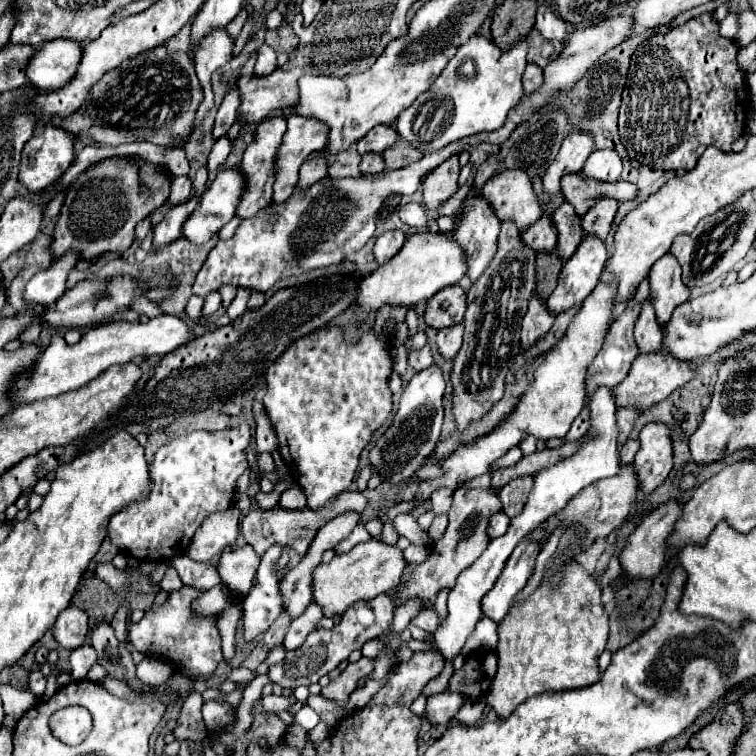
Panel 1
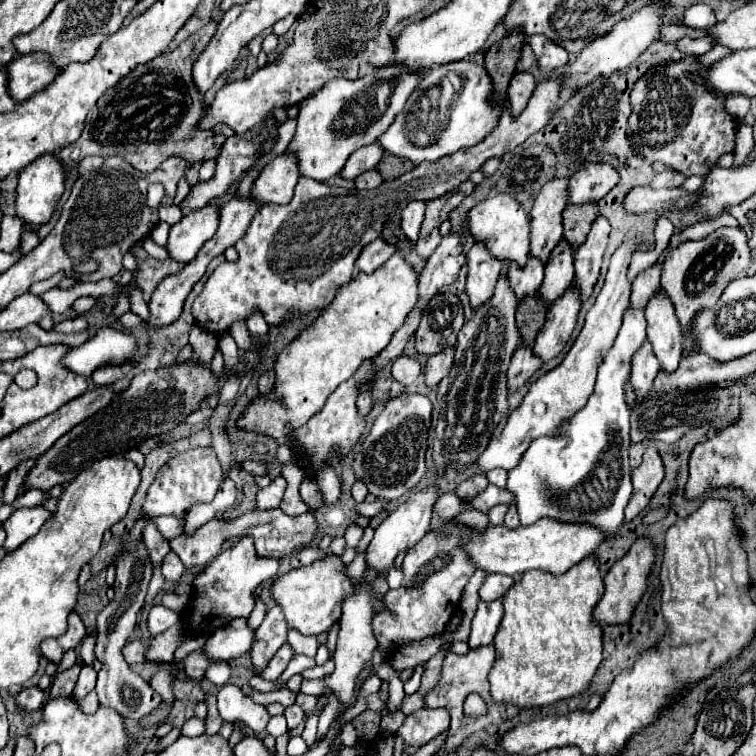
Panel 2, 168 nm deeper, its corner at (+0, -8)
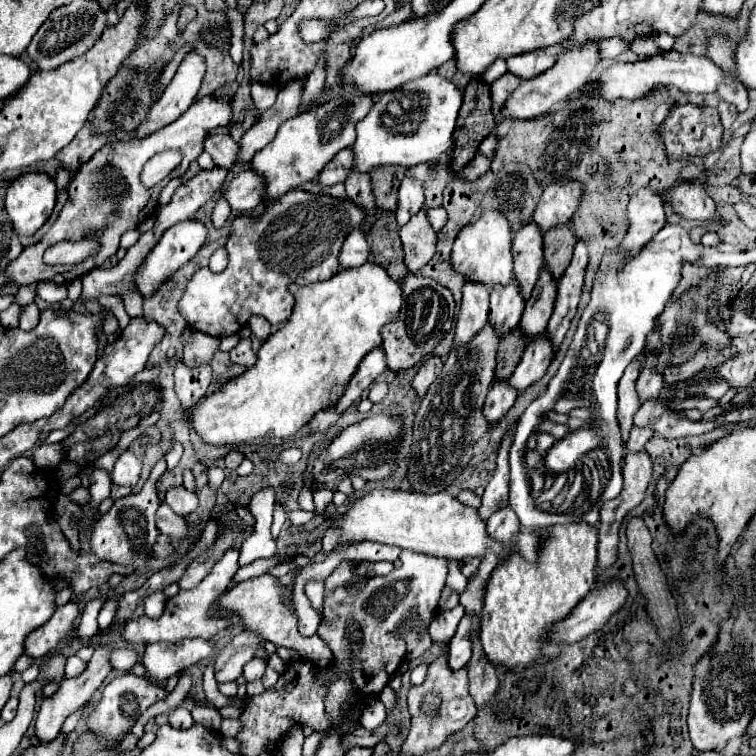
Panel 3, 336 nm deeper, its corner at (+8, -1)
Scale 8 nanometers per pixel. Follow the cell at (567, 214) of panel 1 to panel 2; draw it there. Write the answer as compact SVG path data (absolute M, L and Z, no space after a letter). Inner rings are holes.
M560 241L548 259L548 267L544 271L544 281L540 285L540 297L544 305L552 305L552 301L560 299L568 285L574 281L574 251L568 243Z

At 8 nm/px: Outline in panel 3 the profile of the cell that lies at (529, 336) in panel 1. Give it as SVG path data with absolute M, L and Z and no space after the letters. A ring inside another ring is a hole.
M492 382L484 402L486 420L490 424L496 424L508 412L508 408L516 402L516 398L518 398L518 392L512 390L508 382Z

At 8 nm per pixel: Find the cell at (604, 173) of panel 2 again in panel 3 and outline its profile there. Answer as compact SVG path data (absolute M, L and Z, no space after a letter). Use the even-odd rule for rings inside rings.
M556 182L544 188L542 198L534 210L534 222L542 228L542 232L572 220L576 208L580 206L582 188L584 184L580 182Z

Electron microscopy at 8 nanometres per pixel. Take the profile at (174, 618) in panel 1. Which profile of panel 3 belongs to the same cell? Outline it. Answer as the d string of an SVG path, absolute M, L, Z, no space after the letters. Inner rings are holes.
M98 644L98 646L94 648L92 660L88 662L88 668L86 668L78 678L62 680L62 682L60 682L60 688L56 690L56 694L52 694L50 698L44 698L44 702L42 702L42 706L40 706L40 712L38 712L38 720L36 720L36 736L38 736L40 740L46 740L46 742L54 740L54 738L58 736L58 732L60 732L64 720L66 720L72 712L76 712L82 704L86 704L86 702L92 698L92 694L100 688L100 684L104 682L104 678L106 678L106 676L110 674L110 670L112 670L112 666L110 666L110 654L112 654L112 650L114 650L114 648L112 648L110 644Z

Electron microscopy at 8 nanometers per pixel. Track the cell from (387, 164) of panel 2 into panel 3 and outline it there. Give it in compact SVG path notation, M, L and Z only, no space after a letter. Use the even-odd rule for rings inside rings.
M382 166L380 170L372 170L370 178L374 186L376 206L382 210L396 210L398 186L404 180L404 168L402 166Z

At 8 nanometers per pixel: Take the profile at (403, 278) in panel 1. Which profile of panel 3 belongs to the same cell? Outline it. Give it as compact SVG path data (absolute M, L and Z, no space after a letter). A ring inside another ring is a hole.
M366 262L362 264L360 268L342 268L334 278L330 280L324 280L324 282L316 282L316 284L308 284L304 288L298 288L298 286L292 286L290 288L296 296L296 306L294 306L294 312L290 316L290 320L280 328L276 330L274 334L268 336L268 340L262 344L262 348L258 350L258 362L254 368L248 368L242 376L230 380L226 386L222 386L220 390L216 390L212 396L208 398L200 398L190 410L192 410L192 416L190 416L190 424L196 428L196 432L202 436L204 442L208 444L216 444L216 446L232 446L232 444L240 444L240 442L250 442L250 440L256 440L256 438L280 438L280 440L286 440L290 436L294 436L318 410L324 410L324 406L332 406L338 402L340 394L344 392L350 376L356 372L360 360L372 350L372 348L378 348L382 344L382 330L388 322L392 322L392 318L396 318L396 314L400 312L402 308L402 302L404 302L404 296L402 296L402 290L400 290L400 284L394 282L392 278L388 278L388 272L384 270L384 266L376 264L376 262Z

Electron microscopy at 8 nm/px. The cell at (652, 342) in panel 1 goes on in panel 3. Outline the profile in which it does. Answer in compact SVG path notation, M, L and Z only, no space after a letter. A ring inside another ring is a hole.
M640 358L632 360L618 384L618 422L624 442L628 440L628 434L632 430L632 418L640 408L640 400L636 394L636 378L640 376L640 368L642 368L642 360Z

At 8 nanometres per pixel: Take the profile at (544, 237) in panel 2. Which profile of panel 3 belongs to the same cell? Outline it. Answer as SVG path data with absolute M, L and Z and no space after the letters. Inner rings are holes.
M536 222L524 224L524 228L520 228L514 234L514 246L512 246L514 274L516 274L514 278L520 282L524 298L530 296L538 280L538 272L544 266L542 250L544 250L542 234L540 230L536 230Z

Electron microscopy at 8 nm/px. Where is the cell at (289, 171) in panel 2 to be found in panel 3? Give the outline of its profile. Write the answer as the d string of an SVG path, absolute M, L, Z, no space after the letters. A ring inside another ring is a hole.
M242 170L226 188L224 196L228 198L232 210L250 212L264 200L264 178L254 170Z

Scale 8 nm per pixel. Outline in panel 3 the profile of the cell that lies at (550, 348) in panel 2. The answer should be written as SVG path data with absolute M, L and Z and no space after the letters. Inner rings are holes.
M544 332L544 334L540 334L540 338L532 338L532 342L528 342L528 346L522 354L522 360L518 362L516 370L512 372L510 386L514 386L518 392L532 386L536 380L540 380L544 376L552 358L554 358L554 354L552 354L552 346L548 346L548 334Z

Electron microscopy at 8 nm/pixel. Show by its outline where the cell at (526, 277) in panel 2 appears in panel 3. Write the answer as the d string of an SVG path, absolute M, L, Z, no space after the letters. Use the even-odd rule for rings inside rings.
M512 280L508 286L492 288L488 318L496 326L500 336L518 326L522 310L524 310L524 298L520 294L520 286L516 286L516 280Z

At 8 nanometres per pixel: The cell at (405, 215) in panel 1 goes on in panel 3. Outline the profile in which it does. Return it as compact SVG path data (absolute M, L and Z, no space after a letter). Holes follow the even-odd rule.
M404 178L398 190L398 208L396 208L398 226L404 226L422 208L424 208L422 182L414 178Z

